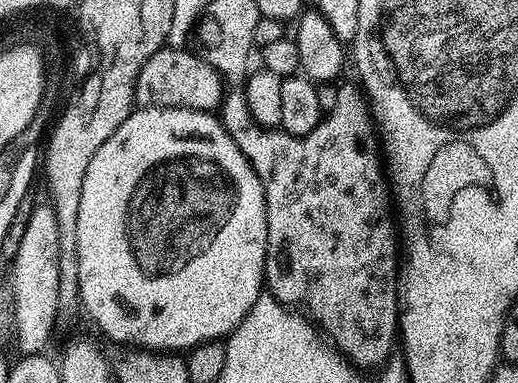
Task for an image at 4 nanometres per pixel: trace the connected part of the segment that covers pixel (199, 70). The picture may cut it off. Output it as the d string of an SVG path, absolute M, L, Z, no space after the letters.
M166 46L145 60L134 88L134 101L144 108L183 108L216 111L224 100L225 83L206 60L187 48Z

